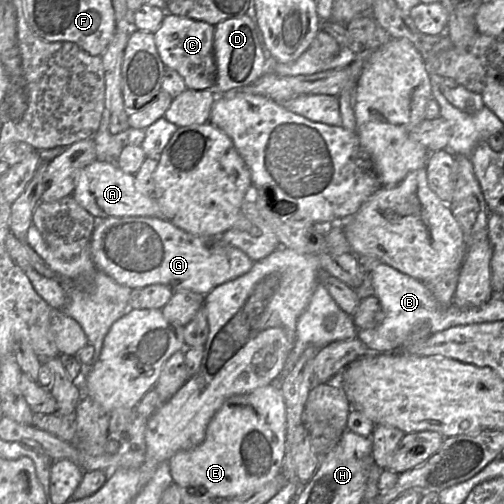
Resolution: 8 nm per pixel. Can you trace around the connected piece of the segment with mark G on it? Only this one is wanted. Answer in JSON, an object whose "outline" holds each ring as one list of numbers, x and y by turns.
{"outline":[[161,217,98,219,89,245,96,269,131,289,164,284,173,291,189,290,206,296,217,286,244,275,254,264,221,236,193,235]]}

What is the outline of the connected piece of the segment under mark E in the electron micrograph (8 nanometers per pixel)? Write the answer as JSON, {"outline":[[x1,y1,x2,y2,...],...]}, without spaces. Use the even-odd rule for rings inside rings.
{"outline":[[269,384,232,396,209,422,203,442,168,460,173,482,217,500,257,491,281,472,285,439,285,404,278,385]]}

